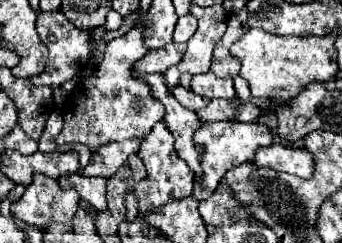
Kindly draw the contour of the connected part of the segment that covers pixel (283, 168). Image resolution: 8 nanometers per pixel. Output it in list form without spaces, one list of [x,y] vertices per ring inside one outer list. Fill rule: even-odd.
[[[272,144],[256,150],[256,166],[266,166],[278,172],[288,172],[298,178],[310,178],[314,174],[314,158],[306,148],[290,148]]]

